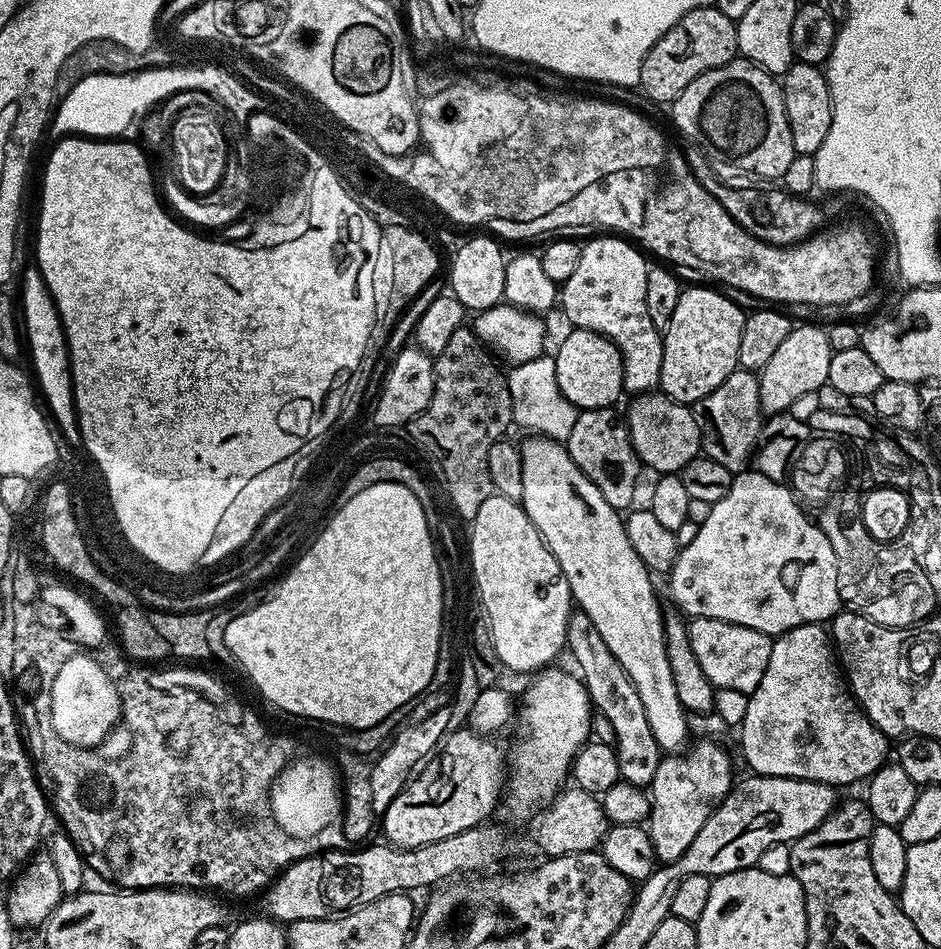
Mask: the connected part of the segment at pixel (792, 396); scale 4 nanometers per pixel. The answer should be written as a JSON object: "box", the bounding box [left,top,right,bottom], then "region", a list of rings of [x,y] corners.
{"box":[760,323,833,414],"region":[[[797,323],[790,334],[786,334],[786,339],[778,345],[778,350],[766,362],[766,366],[760,369],[760,410],[764,414],[775,414],[795,409],[795,404],[803,396],[811,397],[821,386],[828,383],[830,374],[830,358],[833,351],[828,341],[828,333],[823,327],[815,323]]]}

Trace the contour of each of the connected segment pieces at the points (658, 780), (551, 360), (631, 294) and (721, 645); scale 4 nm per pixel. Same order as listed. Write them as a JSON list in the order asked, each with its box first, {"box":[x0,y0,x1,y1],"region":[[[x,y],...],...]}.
[{"box":[646,738,733,864],"region":[[[700,738],[696,745],[685,747],[679,754],[661,759],[650,785],[651,812],[646,819],[648,836],[652,839],[657,861],[670,864],[698,835],[706,820],[724,796],[733,788],[732,760],[728,752],[712,738]]]},{"box":[507,355,578,442],"region":[[[555,355],[539,356],[525,364],[515,365],[511,371],[507,373],[507,378],[512,399],[513,425],[517,429],[525,428],[525,433],[528,434],[545,436],[561,442],[568,441],[570,430],[574,430],[578,409],[564,397],[562,390],[558,390]]]},{"box":[558,234,664,394],"region":[[[616,234],[597,236],[600,236],[597,240],[583,245],[582,258],[578,258],[578,267],[559,289],[558,304],[561,309],[564,307],[564,316],[572,328],[585,328],[614,342],[624,363],[624,392],[648,394],[660,387],[664,353],[664,337],[661,329],[656,328],[654,322],[650,322],[650,310],[646,310],[646,274],[650,264],[649,261],[644,261],[645,253],[635,243]]]},{"box":[687,616,773,694],"region":[[[701,616],[695,617],[687,625],[687,630],[690,646],[694,646],[694,658],[698,658],[698,666],[702,666],[713,688],[729,688],[749,694],[756,691],[758,682],[762,682],[766,662],[770,662],[773,637],[746,626]]]}]

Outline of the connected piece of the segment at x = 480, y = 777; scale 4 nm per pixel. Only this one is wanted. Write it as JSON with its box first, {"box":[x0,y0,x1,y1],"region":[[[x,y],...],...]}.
{"box":[382,726,506,848],"region":[[[467,726],[456,730],[449,731],[437,744],[382,815],[383,839],[393,848],[442,842],[442,838],[485,823],[495,810],[500,791],[506,788],[505,749],[503,752],[491,735],[480,735]]]}

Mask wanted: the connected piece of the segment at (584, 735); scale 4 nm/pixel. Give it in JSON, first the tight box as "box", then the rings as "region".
{"box":[508,666,594,812],"region":[[[549,666],[533,675],[528,684],[528,689],[524,692],[524,705],[518,708],[518,720],[520,716],[520,728],[524,731],[524,736],[520,736],[510,748],[510,792],[512,797],[508,804],[516,812],[528,812],[539,809],[548,801],[556,797],[556,793],[565,787],[572,770],[572,760],[578,754],[578,750],[589,743],[592,734],[592,718],[594,709],[592,700],[588,697],[588,691],[584,681],[579,675],[571,671],[563,672],[557,666]]]}

